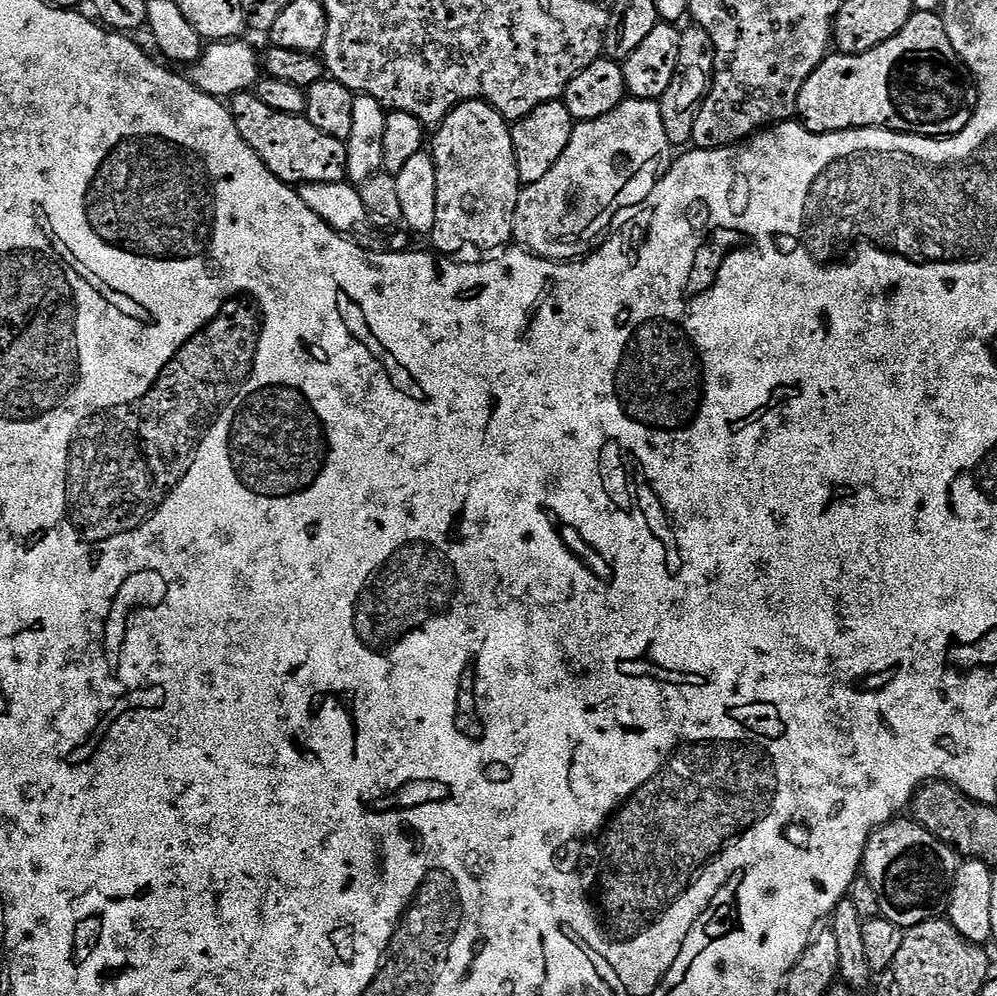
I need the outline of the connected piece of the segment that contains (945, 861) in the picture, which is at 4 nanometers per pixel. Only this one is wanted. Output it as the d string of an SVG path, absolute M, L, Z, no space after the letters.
M897 818L877 828L864 851L862 876L878 894L880 915L905 930L927 920L939 920L948 911L958 853L911 818Z

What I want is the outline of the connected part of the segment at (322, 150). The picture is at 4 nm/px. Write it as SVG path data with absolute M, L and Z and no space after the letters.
M251 91L239 92L231 97L230 111L245 142L262 158L264 165L278 179L293 186L317 184L318 182L338 182L348 174L348 145L330 134L322 134L318 126L308 121L307 116L282 114L270 110Z

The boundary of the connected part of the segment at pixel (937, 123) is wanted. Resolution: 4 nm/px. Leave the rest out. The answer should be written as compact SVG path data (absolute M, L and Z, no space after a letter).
M913 11L910 22L882 46L866 54L829 54L806 78L798 94L796 116L811 132L845 132L851 128L888 128L891 132L909 132L911 136L943 138L956 136L976 113L980 89L946 34L943 15Z

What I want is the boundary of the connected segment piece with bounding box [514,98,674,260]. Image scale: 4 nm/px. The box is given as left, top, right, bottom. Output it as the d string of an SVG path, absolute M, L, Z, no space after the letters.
M626 98L610 114L602 114L602 118L579 121L550 174L521 187L515 243L547 260L578 260L587 256L596 251L598 241L613 227L612 219L620 208L635 198L635 180L641 180L645 186L655 184L673 159L674 146L666 138L662 110L655 100Z

